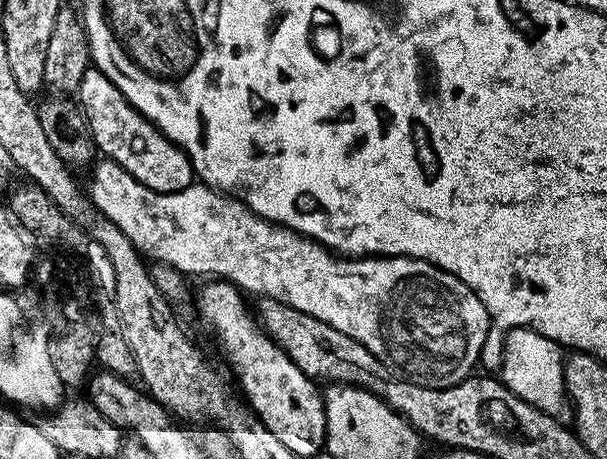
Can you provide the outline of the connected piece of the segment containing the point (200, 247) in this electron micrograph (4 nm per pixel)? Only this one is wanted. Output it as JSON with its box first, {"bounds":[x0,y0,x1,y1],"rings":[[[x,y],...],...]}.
{"bounds":[86,158,490,388],"rings":[[[107,158],[97,159],[90,172],[92,181],[88,186],[86,184],[89,199],[149,261],[169,264],[189,277],[227,280],[245,293],[253,292],[253,297],[294,306],[294,310],[302,310],[302,314],[310,314],[310,318],[318,318],[318,322],[342,330],[342,334],[354,338],[354,342],[362,342],[370,354],[415,384],[449,388],[473,375],[475,368],[472,367],[488,340],[490,317],[478,294],[454,274],[409,256],[345,258],[333,254],[309,236],[300,236],[280,224],[271,224],[251,212],[236,197],[226,196],[199,182],[193,182],[181,192],[155,192],[150,186],[142,186],[142,182],[122,170],[122,166]]]}

